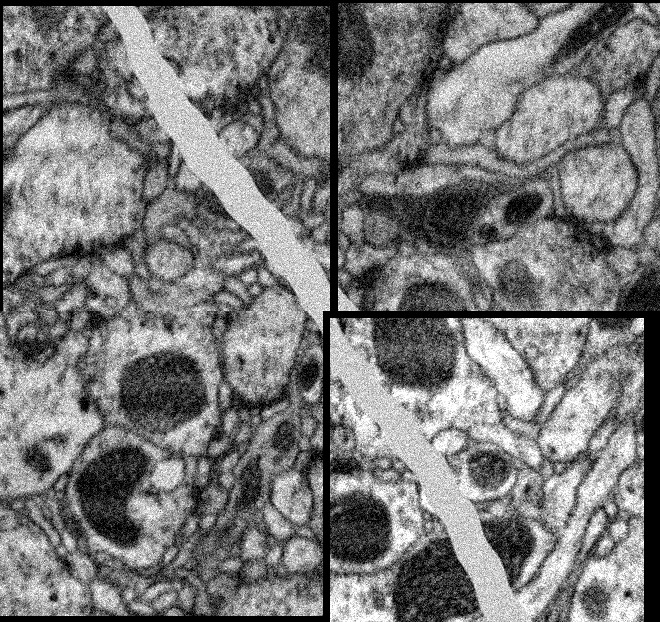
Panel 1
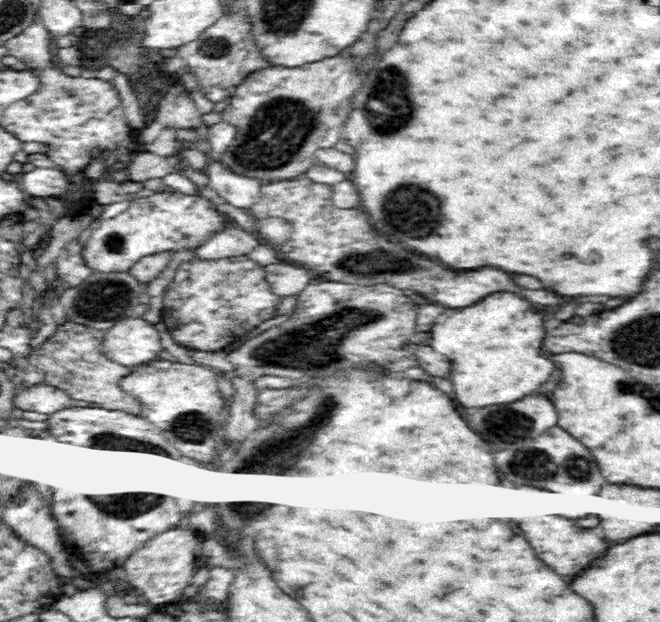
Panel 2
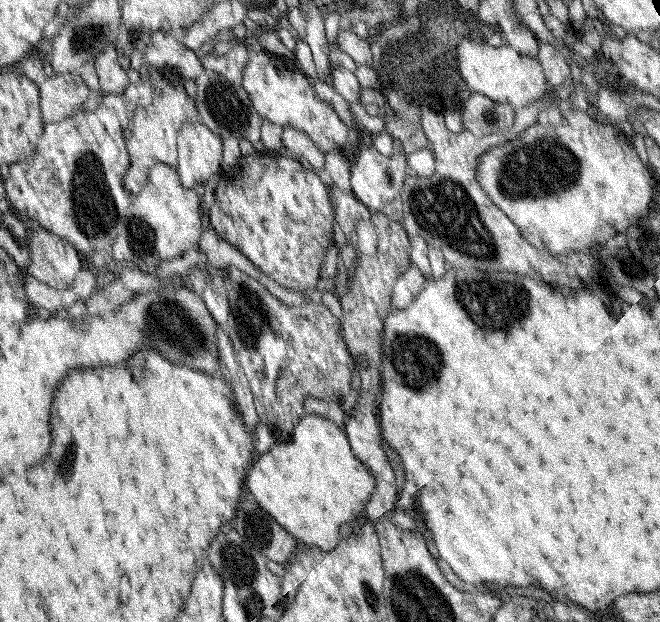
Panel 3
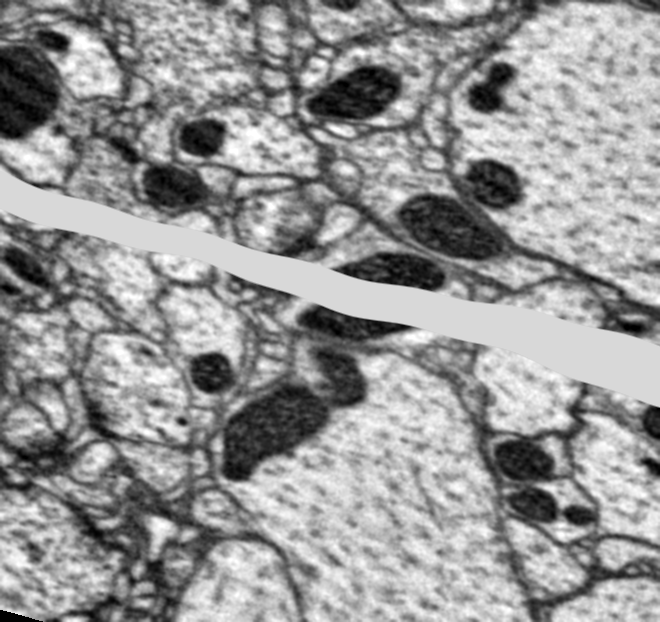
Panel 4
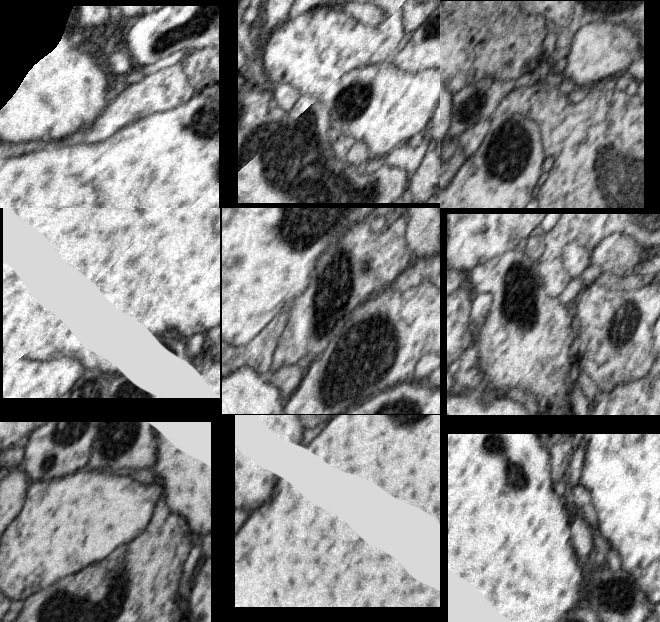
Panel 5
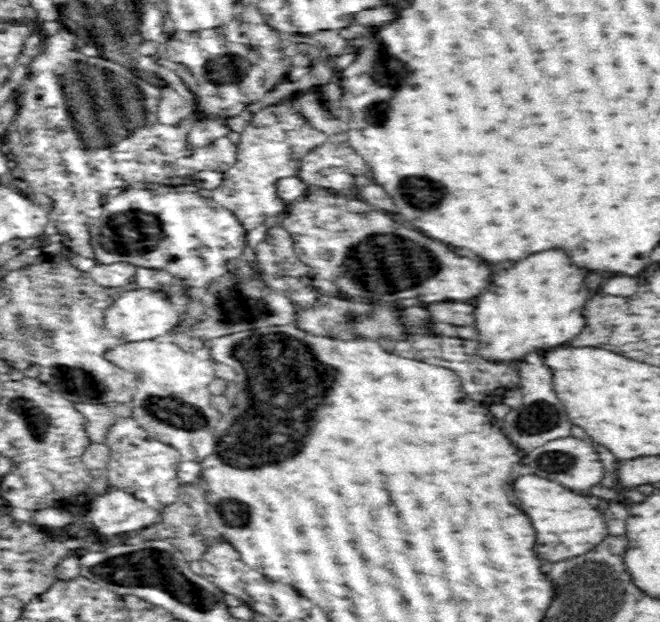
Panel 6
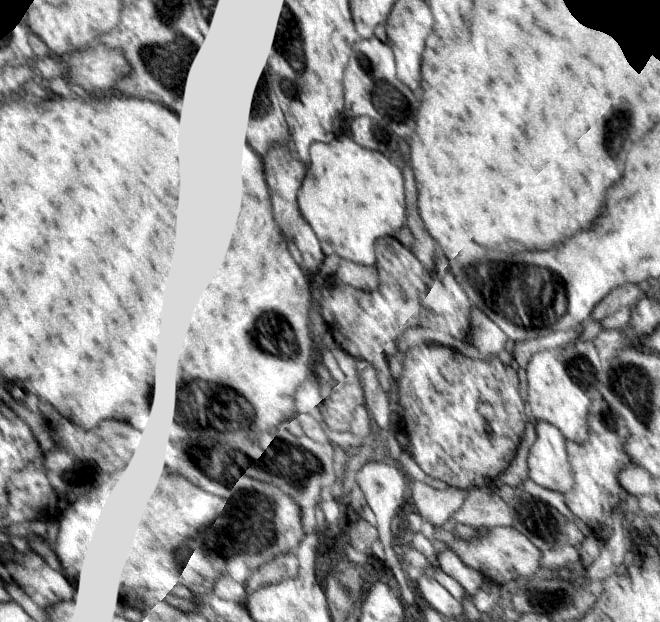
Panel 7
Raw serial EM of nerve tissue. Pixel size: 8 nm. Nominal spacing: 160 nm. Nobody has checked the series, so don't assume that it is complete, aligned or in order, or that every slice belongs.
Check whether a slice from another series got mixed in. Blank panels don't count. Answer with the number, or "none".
1

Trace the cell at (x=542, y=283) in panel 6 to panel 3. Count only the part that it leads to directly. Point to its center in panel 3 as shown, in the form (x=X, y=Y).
(x=311, y=485)

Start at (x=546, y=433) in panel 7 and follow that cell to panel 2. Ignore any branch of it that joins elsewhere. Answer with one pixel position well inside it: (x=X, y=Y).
(x=133, y=342)

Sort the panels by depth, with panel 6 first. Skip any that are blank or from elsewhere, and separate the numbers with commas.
6, 5, 4, 2, 3, 7

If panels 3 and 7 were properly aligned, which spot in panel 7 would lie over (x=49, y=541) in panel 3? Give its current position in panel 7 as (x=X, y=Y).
(x=589, y=82)

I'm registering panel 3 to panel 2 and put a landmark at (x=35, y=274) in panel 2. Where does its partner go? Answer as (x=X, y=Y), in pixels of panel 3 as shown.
(x=230, y=36)

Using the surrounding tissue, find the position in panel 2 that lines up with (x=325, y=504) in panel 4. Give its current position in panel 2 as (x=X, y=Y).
(x=334, y=551)

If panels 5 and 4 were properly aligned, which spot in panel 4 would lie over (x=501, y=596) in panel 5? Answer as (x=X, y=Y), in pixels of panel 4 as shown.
(x=626, y=52)

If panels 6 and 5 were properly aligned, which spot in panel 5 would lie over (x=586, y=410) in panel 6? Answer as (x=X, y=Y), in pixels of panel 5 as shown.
(x=100, y=490)

